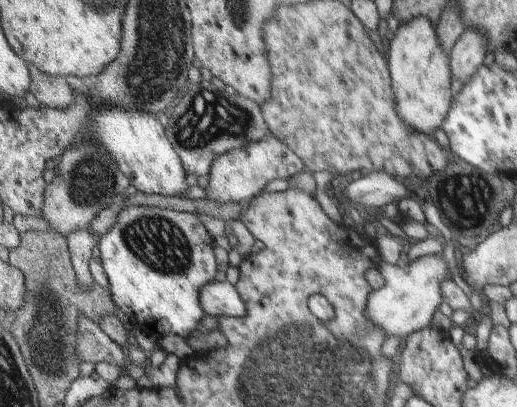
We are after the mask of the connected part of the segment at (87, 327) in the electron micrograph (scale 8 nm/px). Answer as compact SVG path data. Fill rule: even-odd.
M88 316L80 318L80 330L78 330L78 362L91 362L95 365L98 362L114 364L122 370L122 376L117 387L122 390L133 390L138 387L138 380L132 378L126 365L126 354L104 330L97 321L90 320Z

